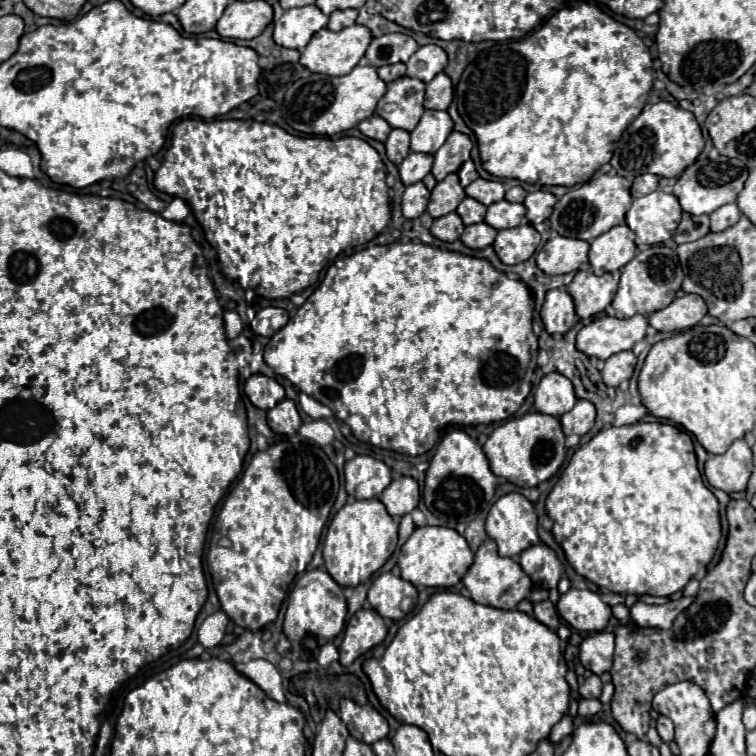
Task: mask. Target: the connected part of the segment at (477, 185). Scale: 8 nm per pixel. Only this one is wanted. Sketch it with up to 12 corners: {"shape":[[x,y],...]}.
{"shape":[[474,180],[466,196],[490,206],[504,198],[504,184]]}

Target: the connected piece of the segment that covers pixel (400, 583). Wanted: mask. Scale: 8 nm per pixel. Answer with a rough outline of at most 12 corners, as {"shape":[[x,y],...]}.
{"shape":[[392,572],[380,574],[368,602],[394,622],[404,618],[400,602],[416,588]]}

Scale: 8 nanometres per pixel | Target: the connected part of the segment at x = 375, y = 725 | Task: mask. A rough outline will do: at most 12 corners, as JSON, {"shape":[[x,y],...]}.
{"shape":[[340,702],[340,718],[356,740],[374,744],[388,722],[370,704]]}

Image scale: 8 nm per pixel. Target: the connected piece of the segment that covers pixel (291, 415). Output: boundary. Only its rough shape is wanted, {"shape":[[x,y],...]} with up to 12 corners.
{"shape":[[292,400],[268,410],[274,434],[294,436],[302,420]]}

